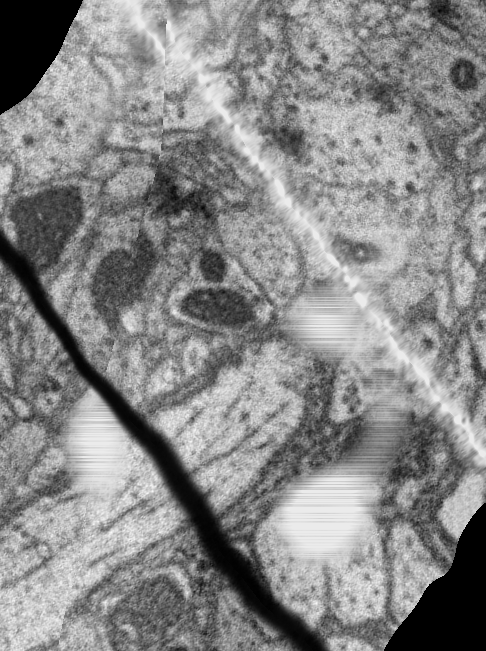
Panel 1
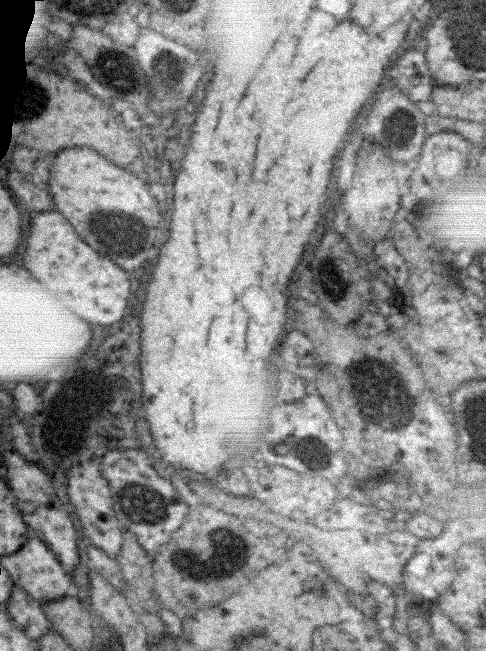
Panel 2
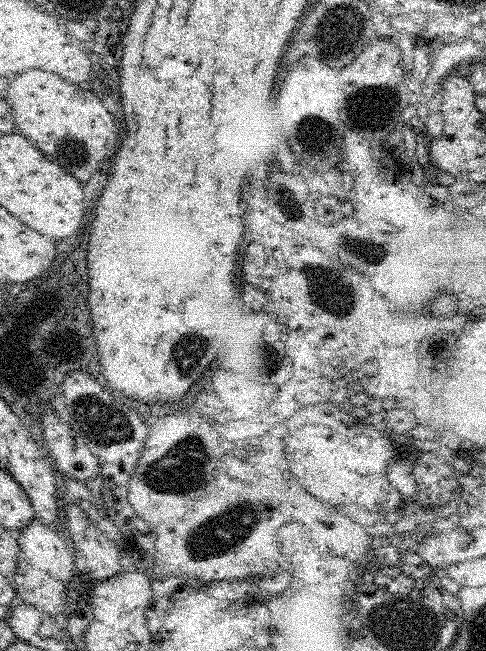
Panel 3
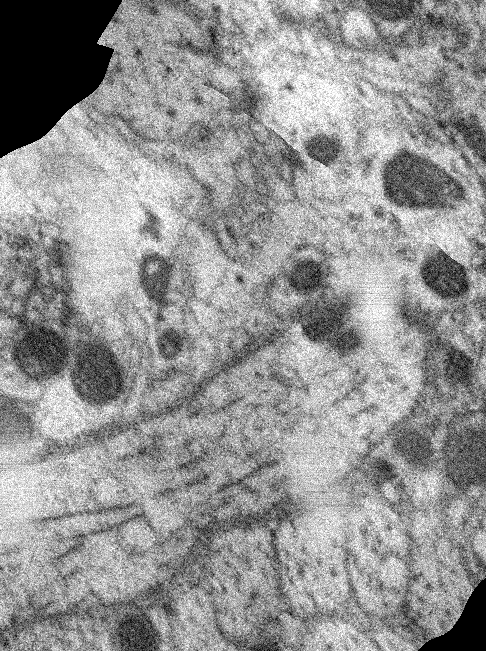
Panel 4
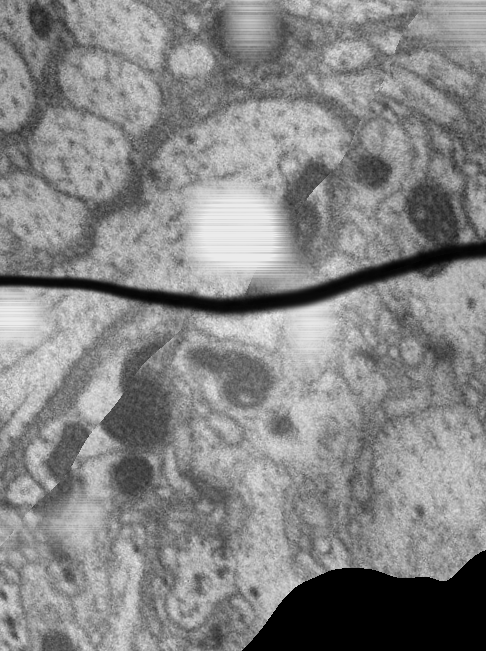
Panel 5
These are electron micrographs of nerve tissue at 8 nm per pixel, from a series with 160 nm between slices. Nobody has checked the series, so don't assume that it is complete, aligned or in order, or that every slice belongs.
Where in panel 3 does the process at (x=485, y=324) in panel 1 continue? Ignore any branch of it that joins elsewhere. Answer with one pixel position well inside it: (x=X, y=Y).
(x=5, y=502)

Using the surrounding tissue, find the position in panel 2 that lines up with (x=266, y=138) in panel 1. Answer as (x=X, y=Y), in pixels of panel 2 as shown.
(x=339, y=575)

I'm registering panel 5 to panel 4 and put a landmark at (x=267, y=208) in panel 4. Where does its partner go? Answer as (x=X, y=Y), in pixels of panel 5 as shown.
(x=348, y=320)

